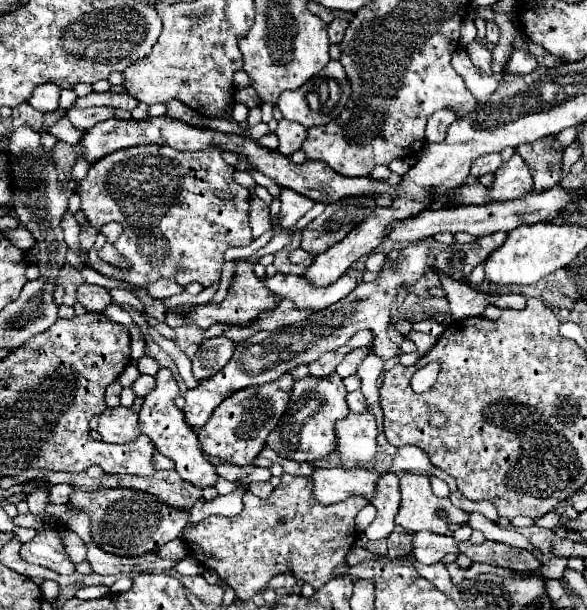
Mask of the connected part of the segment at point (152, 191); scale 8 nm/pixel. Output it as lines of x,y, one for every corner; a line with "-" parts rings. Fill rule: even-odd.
148,145
116,151
96,161
96,165
90,167
88,175
78,185
78,191
82,195
80,209
84,211
88,223
98,231
96,243
90,249
90,267
106,277
128,281
136,287
148,287
160,277
172,277
180,285
198,281
204,287
208,287
220,279
224,251
228,247
244,247
252,243
252,229
248,221
250,191
234,183
232,179
234,167
224,163
218,147
210,147
204,151
176,151
168,147
166,151
168,151
166,155
162,153
158,157
152,153
-
216,191
230,191
232,199
222,199
216,195
-
112,221
122,225
122,233
116,239
114,247
122,257
130,261
128,271
122,271
118,267
108,267
98,255
100,249
106,245
106,235
102,233
102,227

